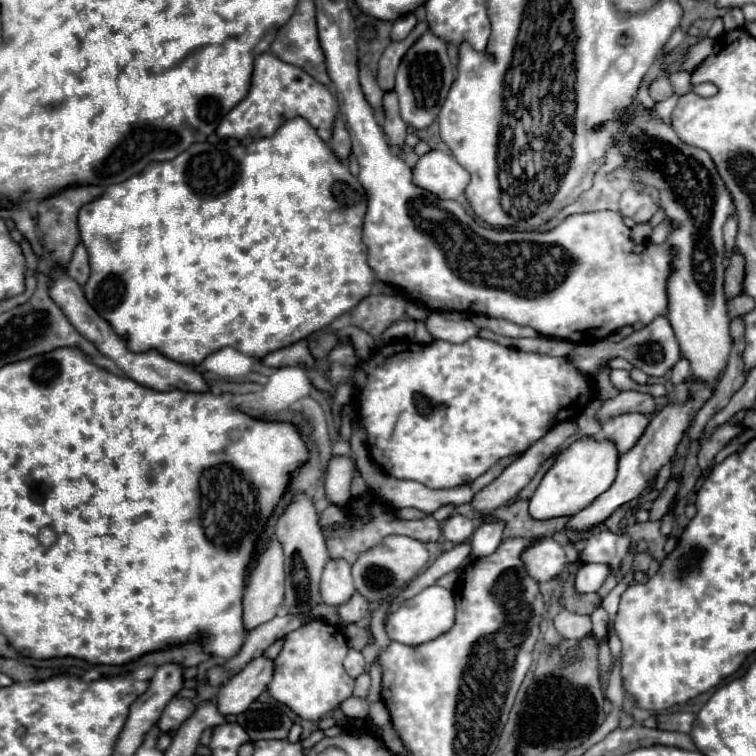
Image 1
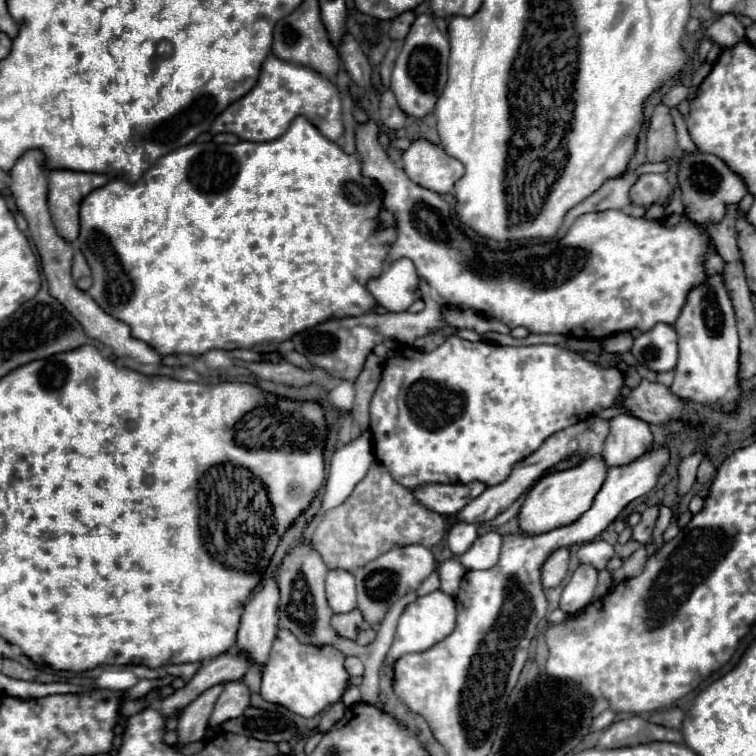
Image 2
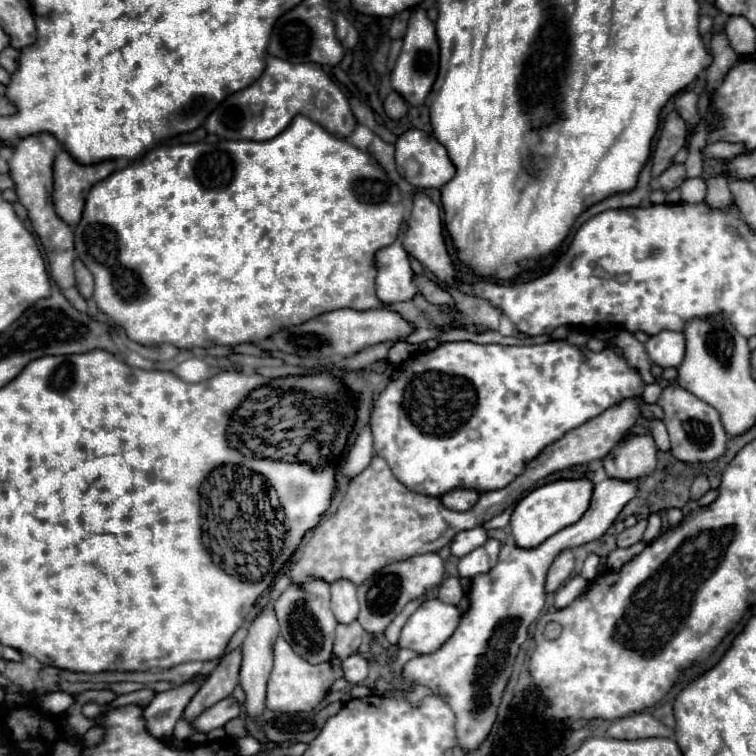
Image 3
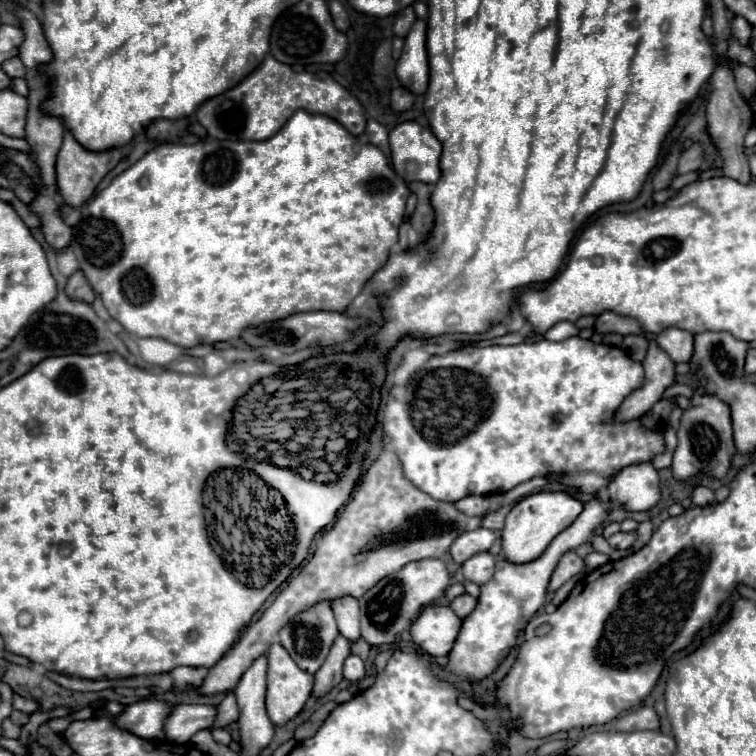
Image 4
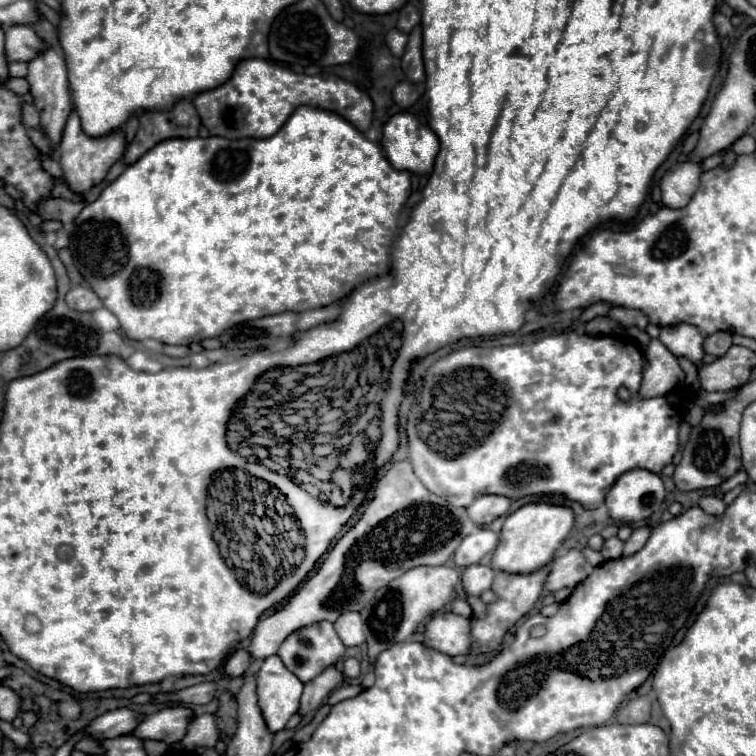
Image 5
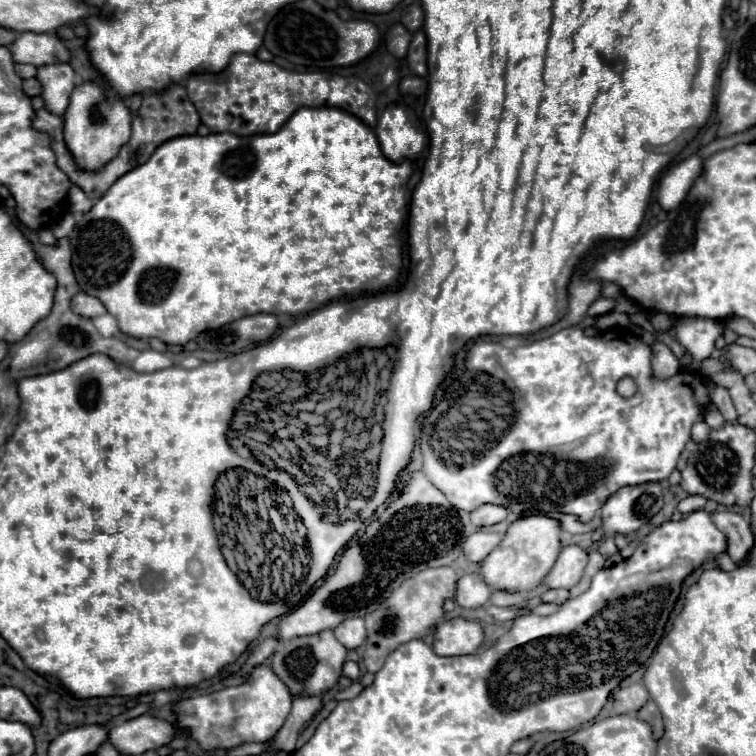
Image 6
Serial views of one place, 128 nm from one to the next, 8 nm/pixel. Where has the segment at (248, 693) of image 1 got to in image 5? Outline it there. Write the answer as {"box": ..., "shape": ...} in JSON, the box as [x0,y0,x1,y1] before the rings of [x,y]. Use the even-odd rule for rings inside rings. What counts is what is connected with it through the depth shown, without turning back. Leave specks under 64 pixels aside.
{"box":[134,706,194,744],"shape":[[[168,706],[162,708],[160,712],[144,716],[144,720],[140,722],[134,734],[142,740],[152,738],[152,740],[162,740],[166,744],[176,744],[186,736],[192,720],[194,720],[194,712],[190,708]]]}

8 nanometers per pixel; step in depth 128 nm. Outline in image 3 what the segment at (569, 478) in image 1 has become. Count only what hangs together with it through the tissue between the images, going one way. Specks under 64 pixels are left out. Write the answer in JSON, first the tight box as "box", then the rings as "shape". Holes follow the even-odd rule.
{"box":[510,478,594,548],"shape":[[[578,478],[578,480],[548,482],[544,486],[534,488],[532,492],[528,492],[514,508],[514,514],[510,520],[510,528],[512,528],[512,536],[514,536],[516,546],[536,548],[548,536],[578,522],[582,518],[582,514],[588,510],[588,504],[592,498],[592,488],[594,488],[594,484],[588,478]]]}

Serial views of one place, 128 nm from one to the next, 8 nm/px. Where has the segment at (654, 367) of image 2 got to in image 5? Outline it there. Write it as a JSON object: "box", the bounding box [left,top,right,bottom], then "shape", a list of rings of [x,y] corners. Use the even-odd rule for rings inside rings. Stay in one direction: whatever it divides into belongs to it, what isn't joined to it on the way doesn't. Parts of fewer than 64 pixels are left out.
{"box":[660,324,704,362],"shape":[[[678,324],[678,326],[668,326],[660,330],[660,342],[674,354],[674,356],[684,356],[690,362],[702,362],[704,350],[702,350],[702,340],[704,336],[690,324]]]}

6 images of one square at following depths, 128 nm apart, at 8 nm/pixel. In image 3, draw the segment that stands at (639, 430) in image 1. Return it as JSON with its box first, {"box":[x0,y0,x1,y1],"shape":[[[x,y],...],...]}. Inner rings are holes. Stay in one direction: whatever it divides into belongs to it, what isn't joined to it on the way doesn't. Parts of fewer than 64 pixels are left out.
{"box":[604,434,656,480],"shape":[[[650,434],[632,436],[620,440],[604,458],[604,470],[610,478],[636,480],[654,472],[656,468],[656,444]]]}

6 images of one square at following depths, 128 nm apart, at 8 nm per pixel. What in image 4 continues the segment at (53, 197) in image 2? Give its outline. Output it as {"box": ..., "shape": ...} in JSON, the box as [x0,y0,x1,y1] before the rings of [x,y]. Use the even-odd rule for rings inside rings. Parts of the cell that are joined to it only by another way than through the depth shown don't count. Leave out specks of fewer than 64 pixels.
{"box":[56,130,122,208],"shape":[[[66,130],[64,144],[62,144],[62,148],[58,152],[58,160],[56,160],[56,184],[58,184],[58,192],[62,196],[62,202],[66,206],[72,206],[72,208],[82,208],[90,200],[90,196],[94,194],[100,180],[120,162],[120,158],[122,158],[122,154],[120,154],[118,148],[106,150],[106,152],[88,152],[88,150],[84,150],[74,140],[74,136]]]}

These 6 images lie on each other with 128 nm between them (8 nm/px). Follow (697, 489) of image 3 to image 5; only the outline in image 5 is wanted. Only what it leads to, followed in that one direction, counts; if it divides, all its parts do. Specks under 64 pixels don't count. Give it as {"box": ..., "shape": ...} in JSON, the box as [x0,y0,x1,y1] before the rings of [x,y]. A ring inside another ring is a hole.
{"box":[698,494,726,516],"shape":[[[712,494],[702,496],[702,498],[700,498],[700,502],[698,502],[698,506],[700,506],[704,512],[714,514],[714,516],[720,516],[720,514],[726,510],[724,500],[722,500],[722,498],[718,498],[718,496],[712,496]]]}

